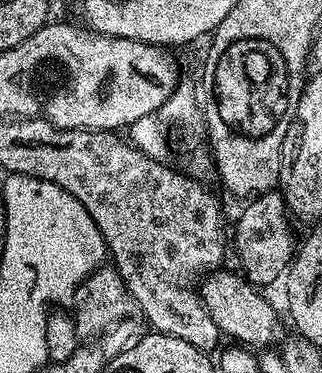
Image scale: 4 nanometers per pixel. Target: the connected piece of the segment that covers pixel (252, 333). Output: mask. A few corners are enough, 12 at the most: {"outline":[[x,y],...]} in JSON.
{"outline":[[235,270],[198,287],[221,336],[252,349],[281,335],[265,292]]}

